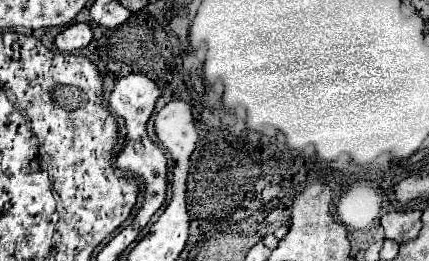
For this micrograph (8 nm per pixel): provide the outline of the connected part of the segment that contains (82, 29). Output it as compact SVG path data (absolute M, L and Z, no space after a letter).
M69 24L63 32L55 36L55 48L59 52L73 52L81 50L91 42L93 34L89 24Z

